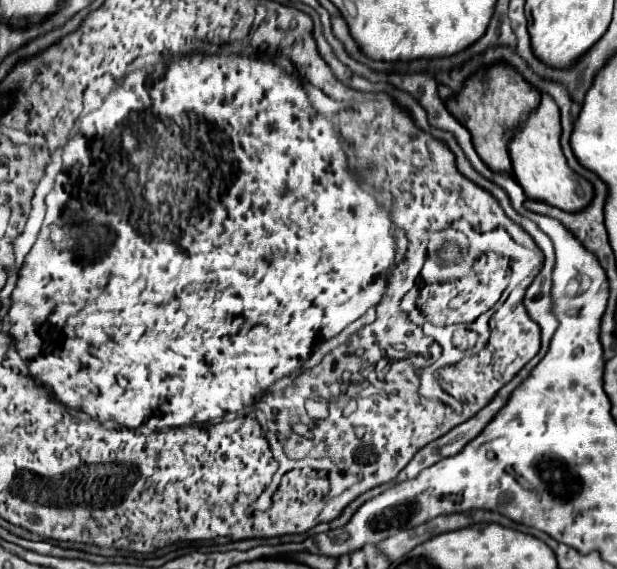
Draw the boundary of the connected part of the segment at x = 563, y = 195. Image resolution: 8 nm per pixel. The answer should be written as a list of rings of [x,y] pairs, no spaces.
[[[542,93],[540,107],[536,107],[532,113],[528,113],[522,123],[518,125],[518,131],[514,133],[514,139],[508,143],[512,167],[516,181],[526,191],[530,199],[546,201],[550,205],[556,205],[564,211],[580,211],[592,201],[592,185],[576,175],[560,149],[560,111],[554,99],[550,95]]]

